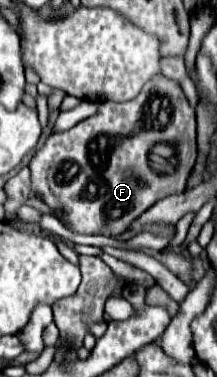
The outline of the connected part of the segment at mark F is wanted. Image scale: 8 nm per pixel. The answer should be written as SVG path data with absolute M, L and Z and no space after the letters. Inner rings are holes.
M156 76L156 78L152 78L152 80L148 80L148 82L144 84L142 92L140 92L136 98L126 100L126 102L112 102L112 100L100 102L100 104L98 104L98 112L96 112L94 116L90 116L90 118L78 122L74 128L70 128L70 130L66 130L66 132L62 132L62 134L52 134L52 136L46 140L46 144L32 156L28 168L30 168L30 174L32 174L32 188L38 192L38 196L42 198L42 202L48 204L48 206L60 216L60 222L62 222L66 228L70 226L70 230L74 230L74 232L78 232L78 234L120 236L120 234L124 234L124 232L130 228L130 224L132 224L134 220L138 220L154 202L158 202L160 198L166 198L166 196L170 196L170 194L180 194L180 192L186 188L186 178L188 178L188 174L190 174L194 162L196 162L196 112L194 112L194 108L190 106L190 102L188 102L188 98L186 98L186 94L182 92L182 88L180 88L178 82L174 82L174 80L166 78L166 76ZM158 142L162 142L162 144L166 144L166 146L172 146L174 150L166 148L166 150L154 152L152 148L154 148Z

